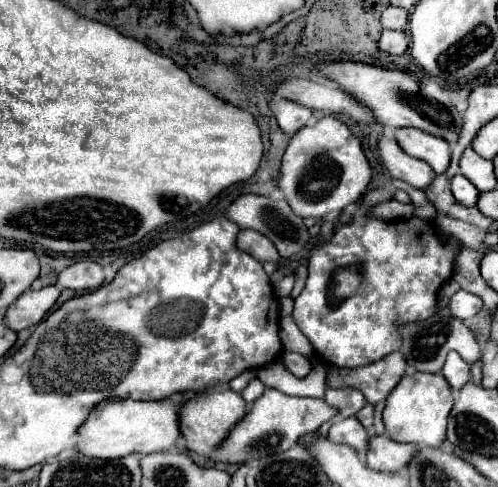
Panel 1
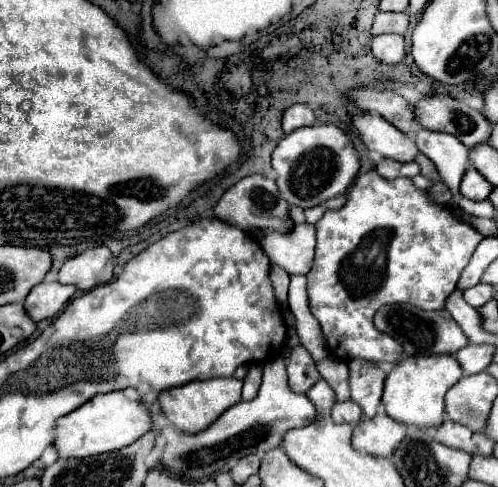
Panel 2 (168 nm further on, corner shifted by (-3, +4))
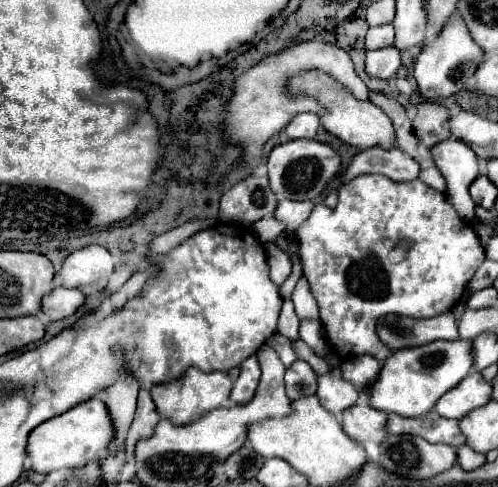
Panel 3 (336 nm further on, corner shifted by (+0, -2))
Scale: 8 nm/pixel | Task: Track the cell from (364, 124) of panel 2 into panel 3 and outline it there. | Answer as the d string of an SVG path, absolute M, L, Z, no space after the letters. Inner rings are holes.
M311 69L311 71L299 71L297 75L293 75L287 83L289 95L297 97L297 95L309 95L313 99L317 99L321 103L321 107L325 109L321 123L323 127L333 133L335 137L339 137L341 141L359 147L359 149L369 149L375 145L381 145L385 149L395 145L395 131L393 131L393 123L391 119L383 113L383 109L379 109L375 103L371 103L369 99L361 101L357 99L347 87L341 87L341 83L337 83L331 75L325 75L323 71Z

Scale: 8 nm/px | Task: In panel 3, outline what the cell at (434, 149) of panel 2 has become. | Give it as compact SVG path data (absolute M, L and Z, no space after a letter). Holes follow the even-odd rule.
M447 139L443 143L437 143L437 147L431 149L435 165L447 179L447 199L455 207L461 219L467 223L473 223L475 219L475 203L469 195L469 185L479 175L479 161L471 147L461 143L459 139Z

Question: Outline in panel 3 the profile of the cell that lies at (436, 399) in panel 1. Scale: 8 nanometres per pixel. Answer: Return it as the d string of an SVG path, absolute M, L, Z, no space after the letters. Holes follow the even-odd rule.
M433 341L425 347L407 347L405 351L393 351L373 383L367 385L365 395L369 405L385 413L401 417L419 417L435 407L439 397L453 389L473 369L473 341Z

